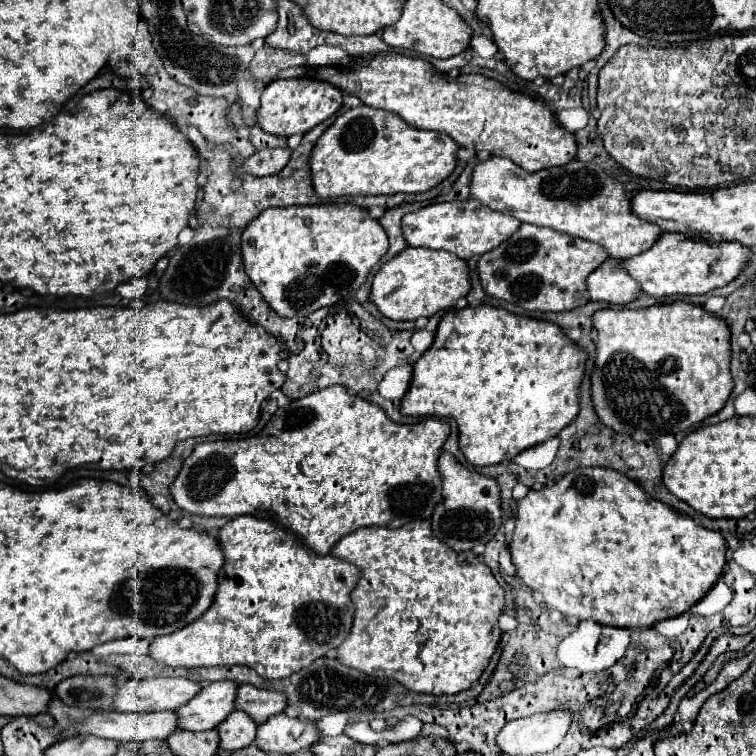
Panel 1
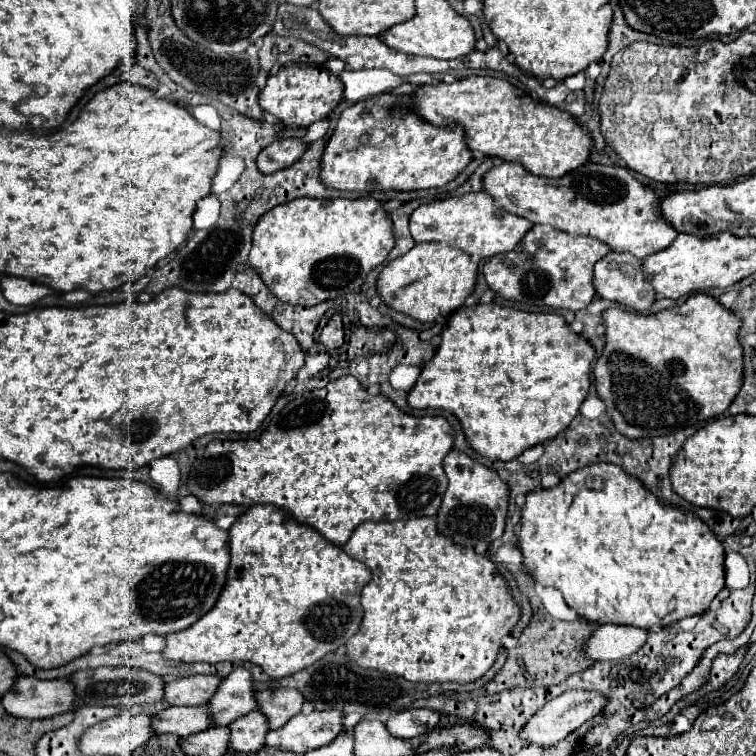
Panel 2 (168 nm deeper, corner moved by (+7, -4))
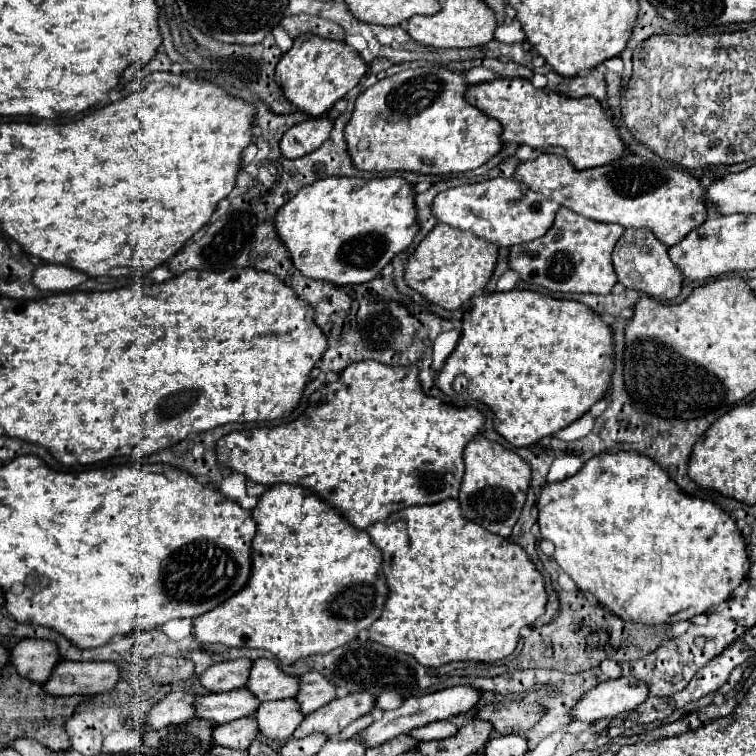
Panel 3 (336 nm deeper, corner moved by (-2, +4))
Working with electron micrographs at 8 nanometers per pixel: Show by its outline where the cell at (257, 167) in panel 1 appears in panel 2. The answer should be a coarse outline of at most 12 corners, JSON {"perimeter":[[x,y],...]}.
{"perimeter":[[280,139],[258,155],[262,173],[296,163],[308,143]]}

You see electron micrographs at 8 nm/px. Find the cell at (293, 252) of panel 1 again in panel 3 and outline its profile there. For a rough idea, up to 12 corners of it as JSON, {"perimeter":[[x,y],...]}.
{"perimeter":[[401,177],[301,187],[275,231],[303,277],[367,283],[419,231]]}

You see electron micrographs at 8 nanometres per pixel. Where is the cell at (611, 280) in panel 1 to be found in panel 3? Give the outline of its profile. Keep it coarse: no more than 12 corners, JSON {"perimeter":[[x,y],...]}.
{"perimeter":[[625,229],[613,249],[619,283],[659,301],[683,277],[647,229]]}

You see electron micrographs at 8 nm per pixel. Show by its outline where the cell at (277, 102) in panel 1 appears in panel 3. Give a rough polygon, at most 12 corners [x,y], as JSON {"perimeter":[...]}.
{"perimeter":[[305,33],[275,81],[293,107],[327,113],[367,63],[343,41]]}

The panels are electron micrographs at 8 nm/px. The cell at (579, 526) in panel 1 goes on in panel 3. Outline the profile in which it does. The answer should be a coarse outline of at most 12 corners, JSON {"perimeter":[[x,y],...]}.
{"perimeter":[[599,453],[541,537],[617,617],[687,621],[749,559],[649,457]]}

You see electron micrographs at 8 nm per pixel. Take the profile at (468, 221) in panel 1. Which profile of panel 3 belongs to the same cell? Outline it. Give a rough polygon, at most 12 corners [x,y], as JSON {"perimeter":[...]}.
{"perimeter":[[515,179],[439,193],[439,223],[497,247],[543,237],[559,205]]}

